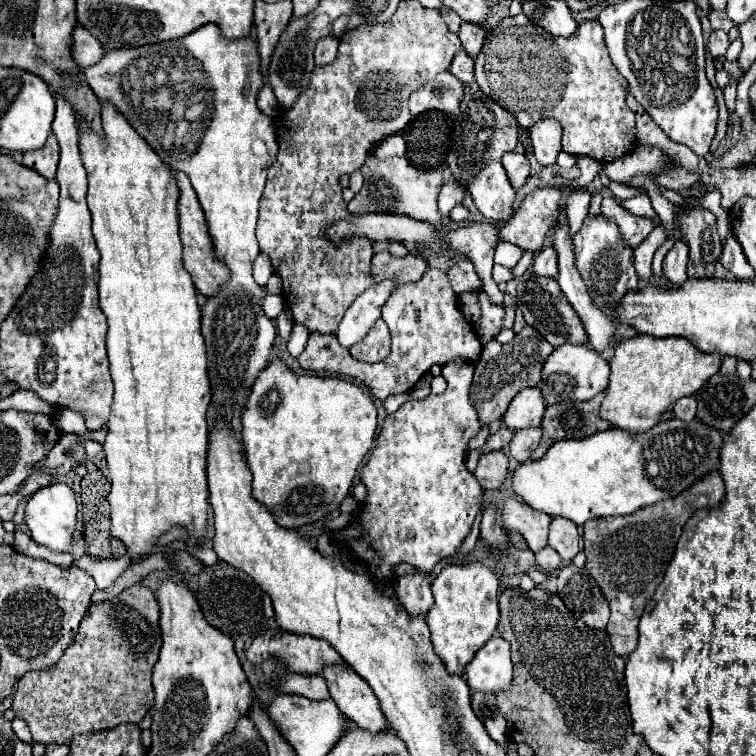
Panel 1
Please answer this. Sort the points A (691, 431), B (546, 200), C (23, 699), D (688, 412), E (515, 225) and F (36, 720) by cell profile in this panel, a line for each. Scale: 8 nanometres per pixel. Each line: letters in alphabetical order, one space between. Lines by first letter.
A
B E
C F
D

